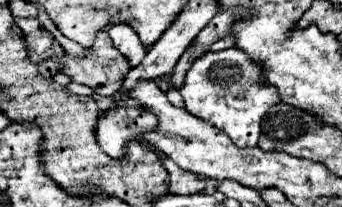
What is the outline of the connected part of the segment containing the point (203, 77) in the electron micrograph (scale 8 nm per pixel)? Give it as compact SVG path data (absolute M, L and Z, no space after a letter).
M238 47L218 53L204 53L194 59L186 73L184 85L180 87L180 95L184 97L188 113L216 125L242 147L258 145L262 117L270 107L280 103L278 91L268 87L268 83L260 83L260 67L256 67L256 63L252 63L252 59L248 59L248 55L244 55Z

